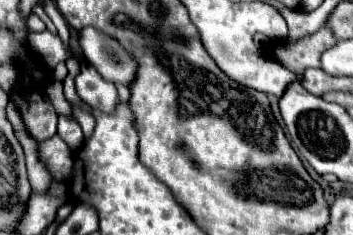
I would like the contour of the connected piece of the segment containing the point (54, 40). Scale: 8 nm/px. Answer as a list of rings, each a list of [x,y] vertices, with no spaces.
[[[44,30],[44,32],[34,32],[30,36],[30,46],[34,46],[34,52],[38,54],[38,58],[48,66],[48,68],[54,68],[58,62],[66,62],[70,56],[76,58],[78,62],[82,62],[84,58],[74,54],[68,46],[64,46],[64,42],[60,40],[60,36],[52,34],[50,30]]]

